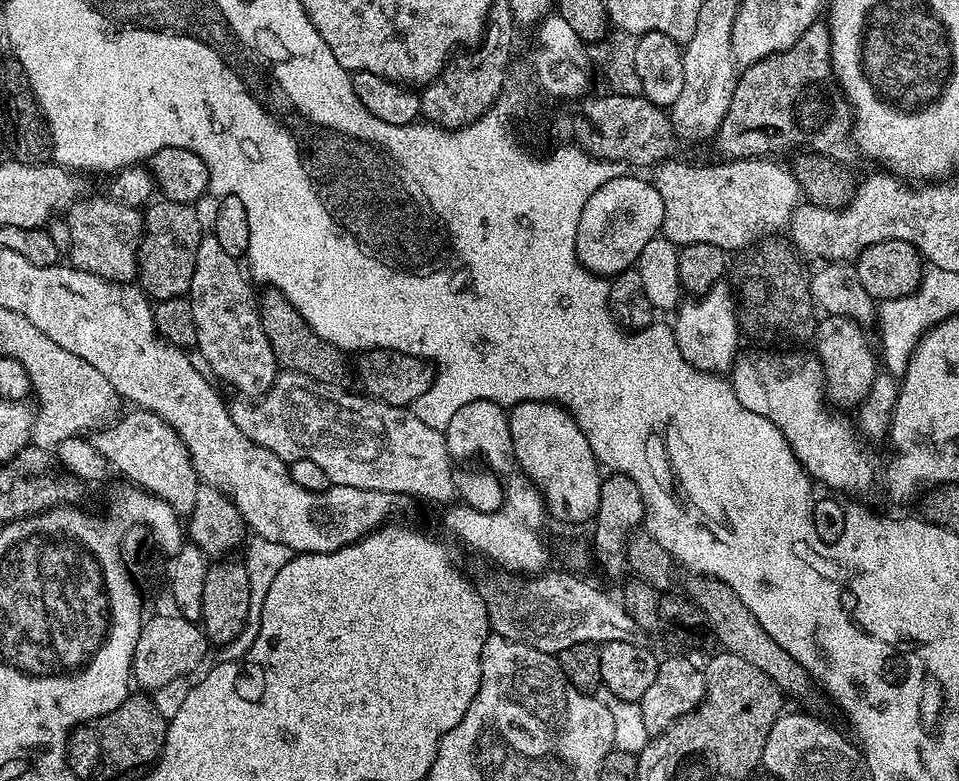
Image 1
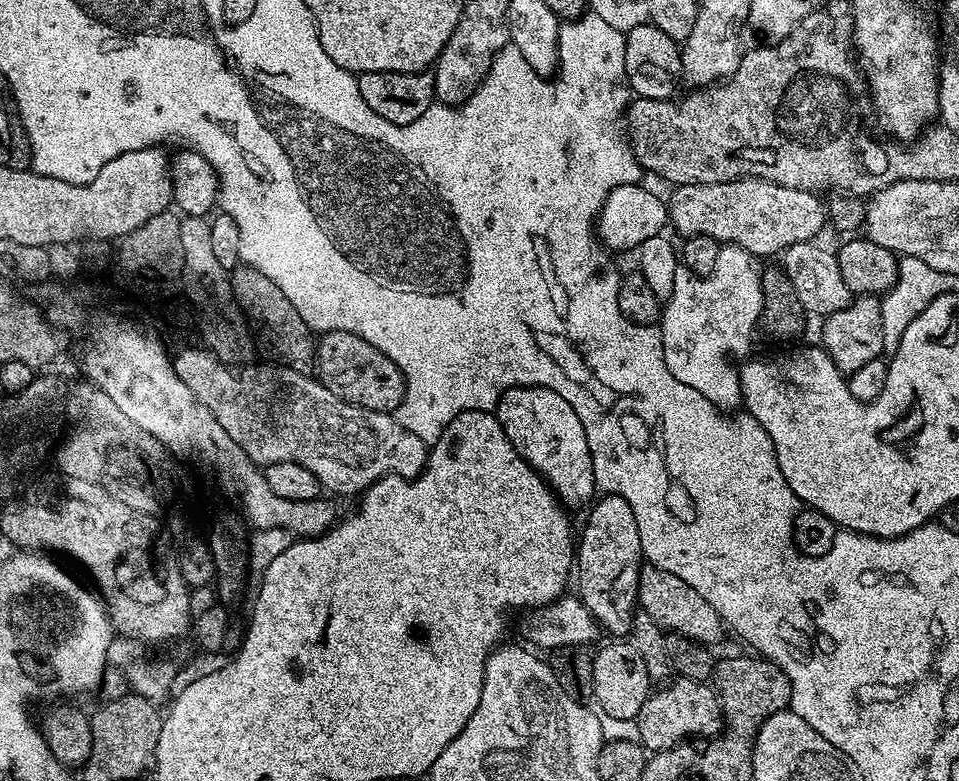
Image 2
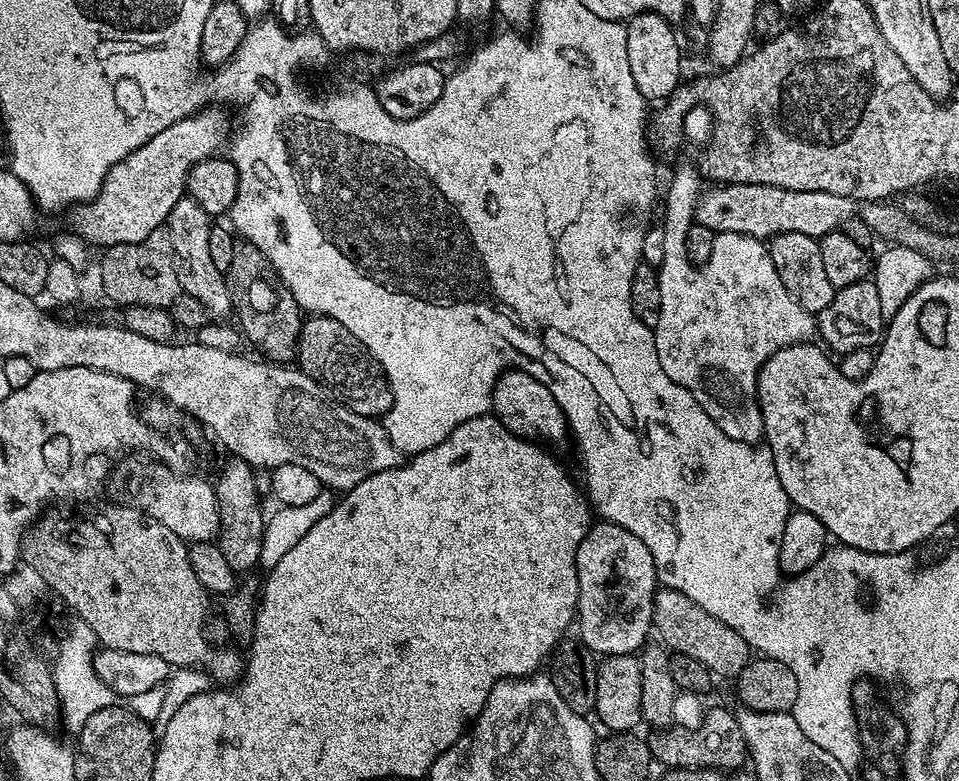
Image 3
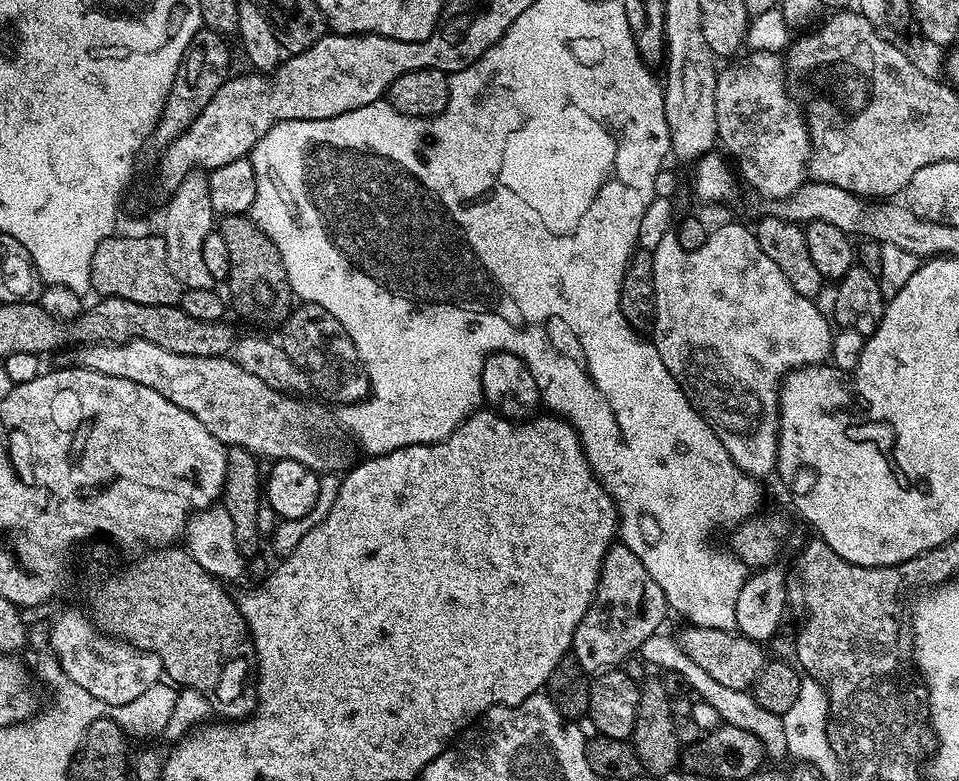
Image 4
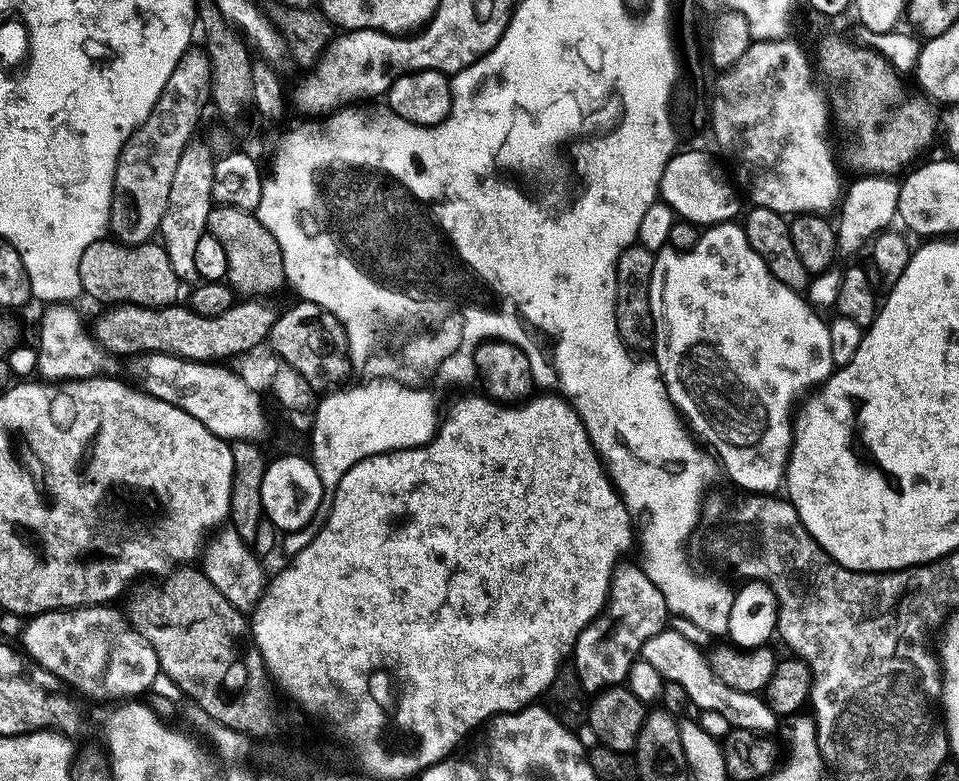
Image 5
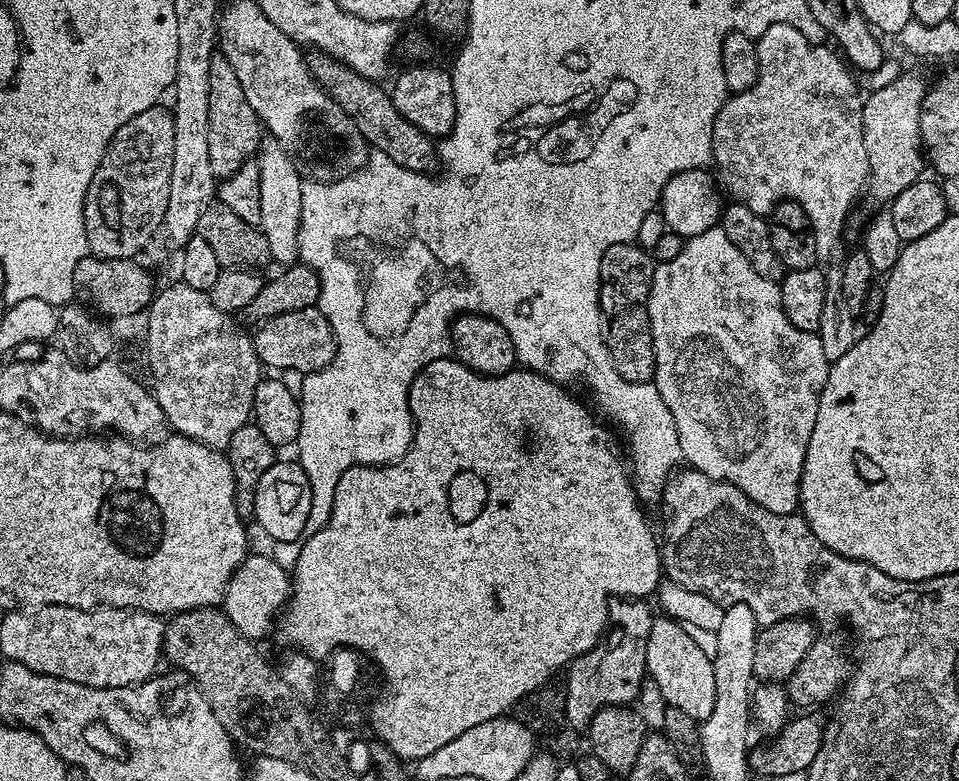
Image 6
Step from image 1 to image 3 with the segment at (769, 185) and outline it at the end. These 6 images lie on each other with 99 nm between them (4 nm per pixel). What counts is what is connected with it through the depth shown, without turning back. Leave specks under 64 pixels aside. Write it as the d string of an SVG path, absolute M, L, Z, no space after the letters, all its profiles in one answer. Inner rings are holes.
M726 184L712 186L709 190L701 191L694 211L695 223L706 226L714 233L733 232L734 234L746 234L755 240L767 241L769 238L793 232L794 234L806 234L817 238L825 236L828 232L835 232L841 226L849 223L850 218L858 208L857 201L839 196L838 194L826 194L818 190L786 190L778 186L766 186L765 184Z

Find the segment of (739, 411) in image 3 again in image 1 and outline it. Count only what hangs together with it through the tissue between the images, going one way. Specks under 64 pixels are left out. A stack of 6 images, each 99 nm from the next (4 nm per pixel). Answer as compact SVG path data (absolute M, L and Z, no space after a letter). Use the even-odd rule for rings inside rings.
M717 282L703 296L685 299L675 313L677 316L674 331L678 350L684 361L700 374L727 373L741 347L739 344L740 340L742 341L742 333L738 319L738 304L734 299L733 289L729 285L727 288L726 285L727 283Z

